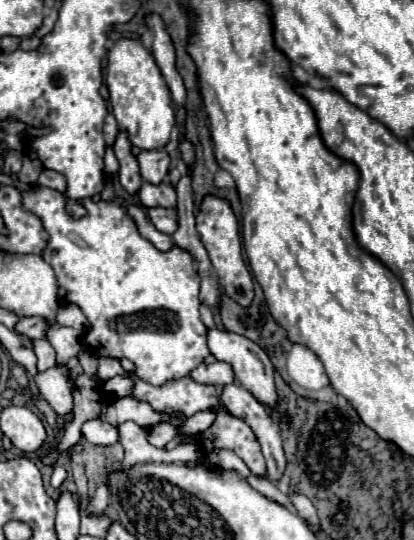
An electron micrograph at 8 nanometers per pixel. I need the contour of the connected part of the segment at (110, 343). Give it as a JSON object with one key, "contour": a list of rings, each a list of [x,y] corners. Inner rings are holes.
{"contour":[[[36,185],[32,191],[22,193],[22,197],[24,197],[24,209],[36,213],[42,219],[42,225],[46,227],[46,231],[50,233],[50,241],[48,241],[48,247],[44,249],[42,257],[44,257],[44,261],[48,261],[54,267],[54,273],[58,277],[58,297],[60,297],[60,301],[76,303],[84,311],[84,315],[88,317],[88,321],[92,323],[90,329],[88,329],[88,333],[86,333],[86,337],[84,337],[86,345],[90,347],[90,353],[94,353],[98,357],[116,357],[116,359],[118,357],[126,357],[126,359],[130,359],[136,365],[136,369],[134,369],[136,377],[142,379],[142,381],[146,381],[146,383],[150,383],[150,385],[156,385],[156,387],[160,387],[160,385],[164,385],[168,381],[176,381],[176,379],[186,377],[192,369],[196,369],[196,365],[200,365],[210,355],[208,345],[206,345],[206,325],[200,321],[200,313],[198,313],[198,307],[200,307],[200,299],[198,299],[198,295],[200,295],[200,277],[196,273],[196,267],[194,267],[192,257],[186,251],[182,251],[178,247],[174,247],[168,253],[158,251],[150,241],[146,241],[138,233],[134,221],[126,215],[126,211],[122,207],[122,199],[116,199],[116,201],[98,201],[98,203],[94,203],[92,199],[84,199],[80,203],[86,209],[86,215],[80,217],[80,219],[74,219],[72,215],[66,213],[66,195],[64,193],[58,193],[54,189]]]}

